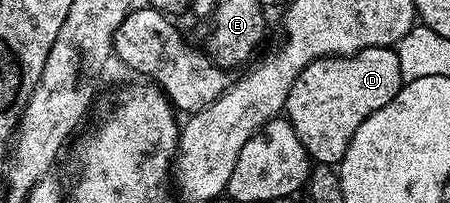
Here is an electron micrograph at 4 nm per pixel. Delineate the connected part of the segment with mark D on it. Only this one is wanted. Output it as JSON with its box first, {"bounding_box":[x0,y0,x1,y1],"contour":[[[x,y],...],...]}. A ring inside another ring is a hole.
{"bounding_box":[284,47,404,165],"contour":[[[371,47],[353,55],[331,55],[319,59],[306,65],[306,69],[298,73],[290,89],[290,97],[286,101],[284,111],[288,122],[294,125],[294,133],[298,133],[298,141],[302,141],[309,160],[339,165],[358,125],[362,125],[362,121],[366,121],[368,115],[382,109],[382,105],[389,103],[400,92],[404,79],[396,54],[397,52],[391,47]]]}

